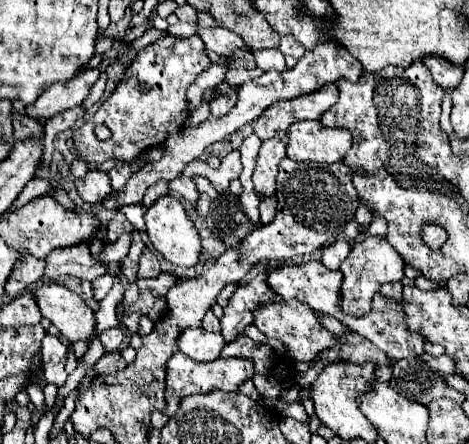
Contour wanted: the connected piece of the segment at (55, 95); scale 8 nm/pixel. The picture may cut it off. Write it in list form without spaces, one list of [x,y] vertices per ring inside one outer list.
[[[84,67],[70,81],[50,85],[34,105],[26,107],[26,113],[34,119],[38,117],[50,119],[56,113],[82,105],[82,101],[90,95],[92,85],[98,81],[98,75],[100,75],[98,67]]]

